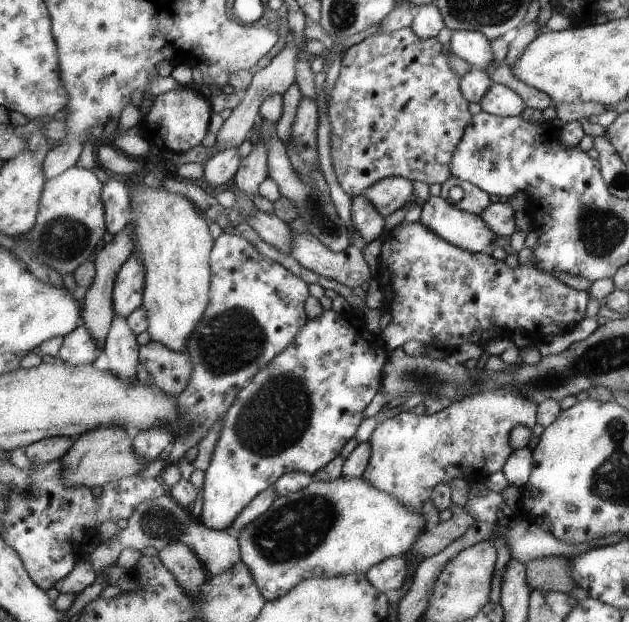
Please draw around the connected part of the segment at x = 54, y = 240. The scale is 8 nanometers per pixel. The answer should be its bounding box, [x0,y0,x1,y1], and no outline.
[22,165,107,277]

